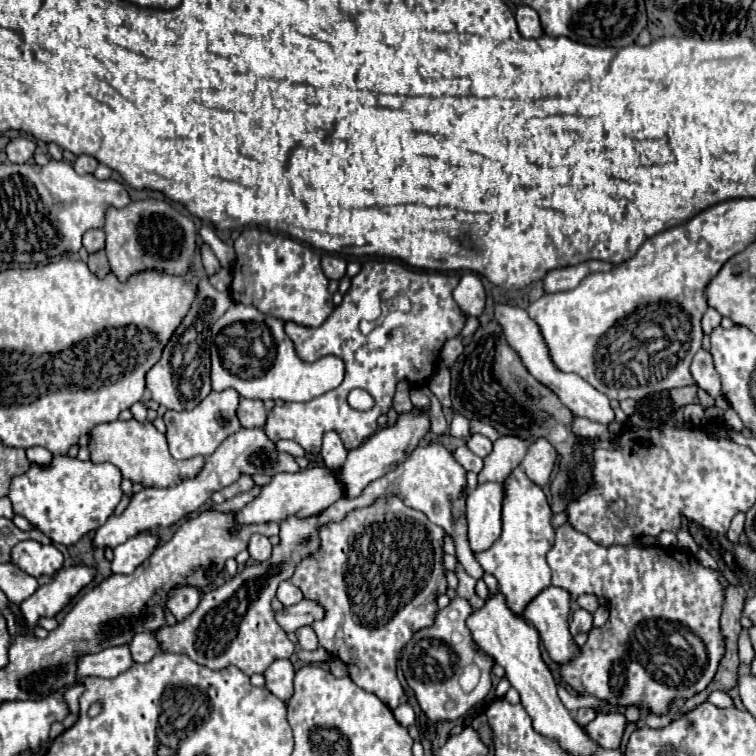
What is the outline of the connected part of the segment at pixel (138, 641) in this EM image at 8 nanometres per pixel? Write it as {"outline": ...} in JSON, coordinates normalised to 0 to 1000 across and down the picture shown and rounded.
{"outline":[[[185,836],[185,839],[175,841],[169,857],[172,857],[172,865],[175,865],[177,876],[196,876],[209,862],[201,836],[193,836],[193,839]]]}

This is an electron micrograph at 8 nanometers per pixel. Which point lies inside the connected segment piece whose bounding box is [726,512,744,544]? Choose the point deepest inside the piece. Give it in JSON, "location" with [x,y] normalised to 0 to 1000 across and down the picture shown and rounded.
{"location":[975,693]}

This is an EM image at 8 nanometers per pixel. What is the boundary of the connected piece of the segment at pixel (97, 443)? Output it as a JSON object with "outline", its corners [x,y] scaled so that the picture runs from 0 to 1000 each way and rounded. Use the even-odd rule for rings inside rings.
{"outline":[[[177,553],[169,558],[151,556],[127,563],[119,571],[119,606],[127,611],[146,611],[159,619],[164,632],[172,632],[175,638],[188,638],[190,643],[204,646],[225,646],[235,643],[246,632],[262,630],[262,624],[270,619],[270,606],[257,603],[251,608],[233,608],[222,598],[220,577],[212,574],[198,558],[185,561]]]}

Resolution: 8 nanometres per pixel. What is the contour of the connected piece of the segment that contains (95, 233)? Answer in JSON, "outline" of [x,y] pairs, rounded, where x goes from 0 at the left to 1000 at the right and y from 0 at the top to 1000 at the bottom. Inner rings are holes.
{"outline":[[[116,304],[116,307],[111,310],[111,328],[114,328],[119,336],[135,331],[138,323],[140,323],[140,317],[138,317],[138,304]]]}

